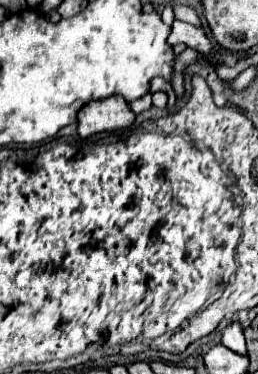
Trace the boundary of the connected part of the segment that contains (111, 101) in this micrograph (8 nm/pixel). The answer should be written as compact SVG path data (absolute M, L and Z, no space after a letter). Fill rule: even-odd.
M112 95L100 101L88 101L78 111L78 135L90 137L100 131L114 131L130 127L134 123L134 113L120 95Z

